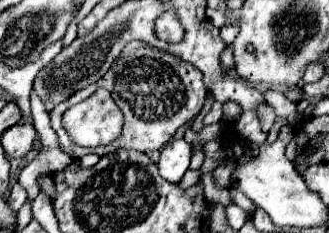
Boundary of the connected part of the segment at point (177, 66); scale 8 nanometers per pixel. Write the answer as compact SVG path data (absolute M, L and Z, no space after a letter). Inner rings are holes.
M130 43L124 47L122 55L110 67L106 77L102 77L98 83L92 83L90 87L86 87L78 93L74 93L70 99L66 99L64 103L54 107L54 111L50 111L50 119L52 119L54 131L60 137L62 151L68 153L72 159L78 159L88 153L98 153L102 157L102 155L114 153L118 149L134 149L134 151L142 151L142 153L160 149L172 139L174 131L178 127L182 127L184 123L188 123L190 119L194 119L202 111L202 107L204 107L204 81L202 81L202 73L196 67L192 67L190 63L186 63L166 51L150 47L146 43ZM100 87L108 89L112 99L116 101L116 105L122 109L124 131L118 141L114 141L106 147L84 149L84 147L76 145L70 139L70 135L66 133L66 129L62 125L62 115L68 107L84 101Z

